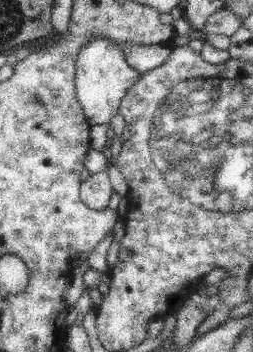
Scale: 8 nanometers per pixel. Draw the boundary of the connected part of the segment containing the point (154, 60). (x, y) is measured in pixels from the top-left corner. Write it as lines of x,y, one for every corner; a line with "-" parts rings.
129,42
123,49
124,59
129,67
139,73
159,67
169,57
170,46
137,45

